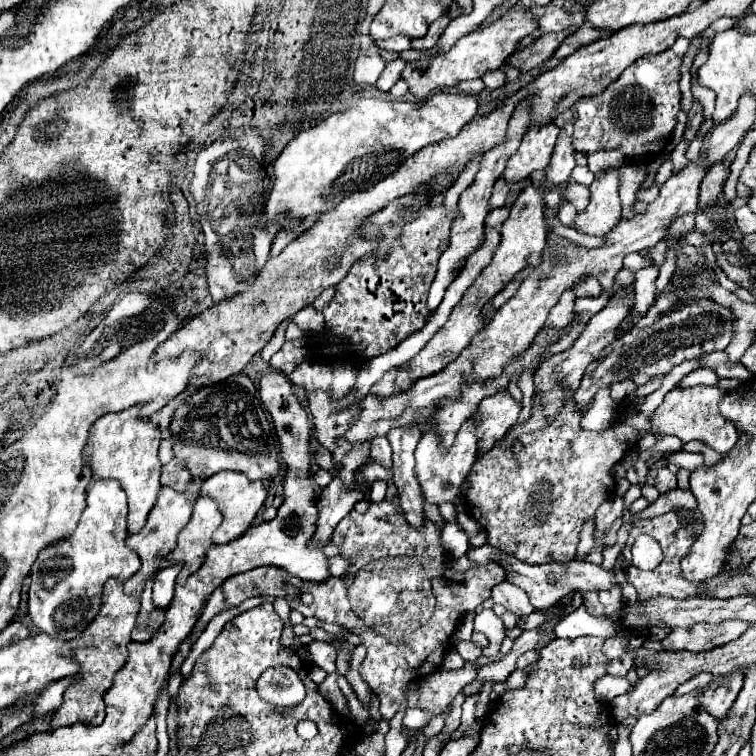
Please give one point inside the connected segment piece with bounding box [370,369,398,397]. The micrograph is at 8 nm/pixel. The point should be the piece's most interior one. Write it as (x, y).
(385, 387)

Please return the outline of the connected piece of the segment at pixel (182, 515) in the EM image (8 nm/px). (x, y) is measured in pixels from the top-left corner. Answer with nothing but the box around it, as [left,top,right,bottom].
[124,477,204,599]

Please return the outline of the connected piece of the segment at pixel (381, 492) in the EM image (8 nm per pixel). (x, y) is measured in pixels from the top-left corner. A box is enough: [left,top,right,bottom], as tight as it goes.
[369,480,388,502]

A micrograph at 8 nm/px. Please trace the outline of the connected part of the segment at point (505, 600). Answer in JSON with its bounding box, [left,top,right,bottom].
[492,581,534,617]

